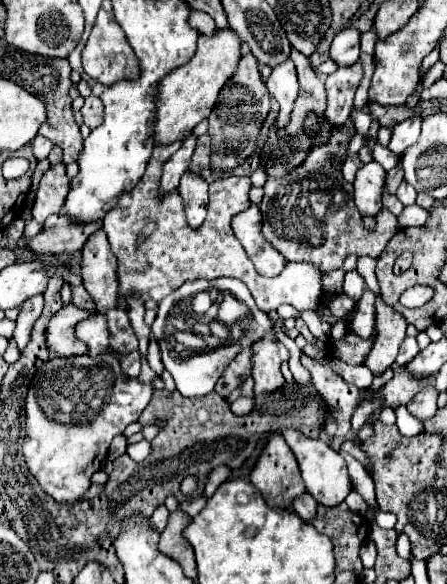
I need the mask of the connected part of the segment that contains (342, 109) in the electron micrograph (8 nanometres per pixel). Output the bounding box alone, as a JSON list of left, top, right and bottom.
[325,62,363,126]

